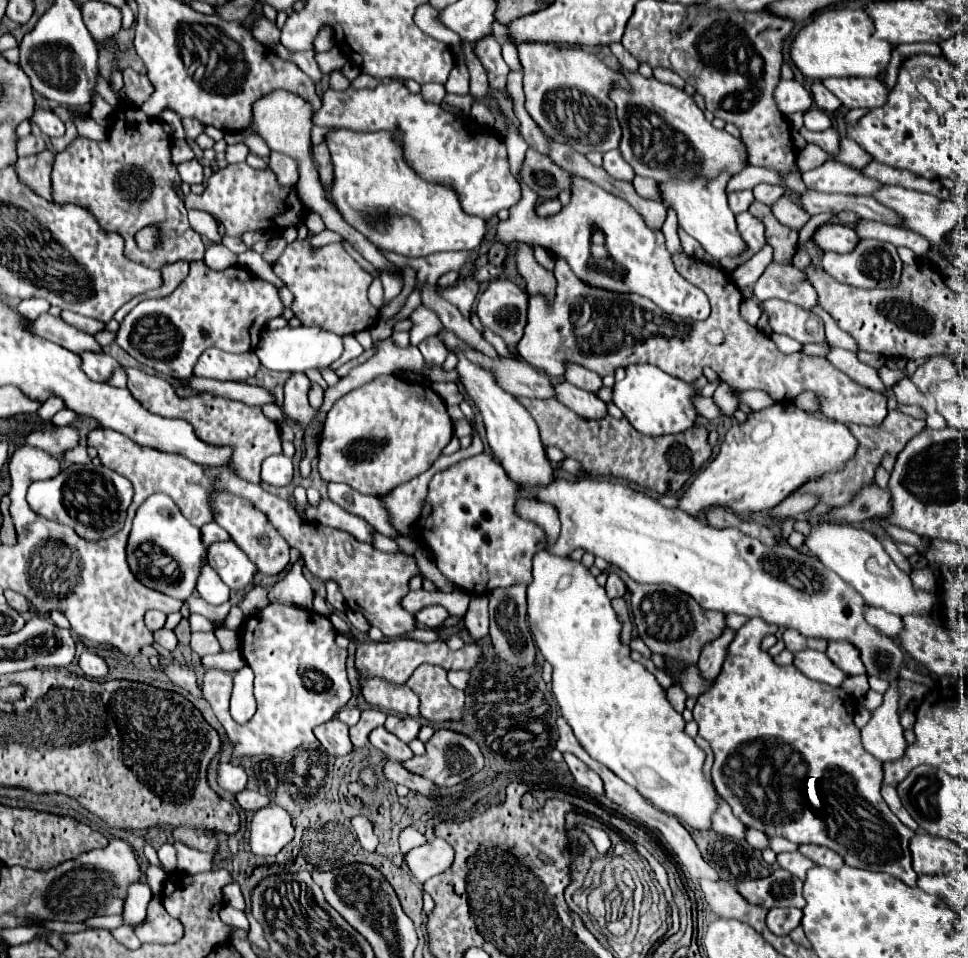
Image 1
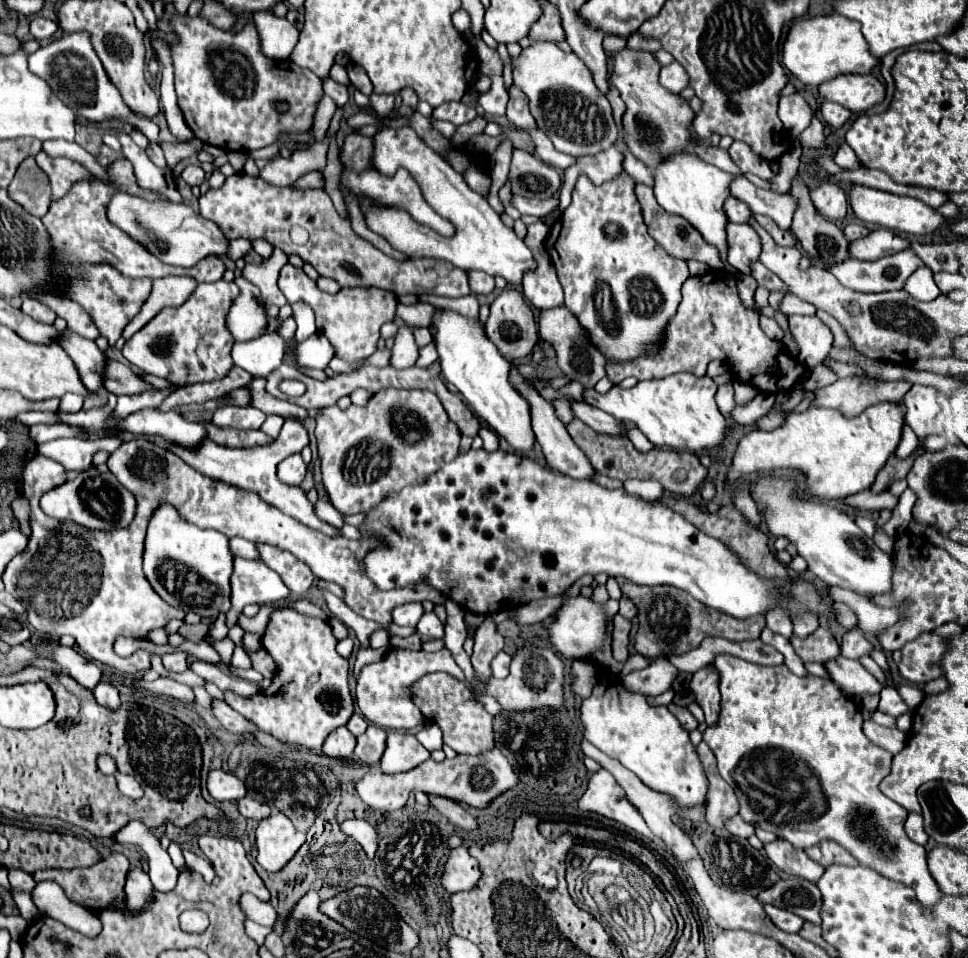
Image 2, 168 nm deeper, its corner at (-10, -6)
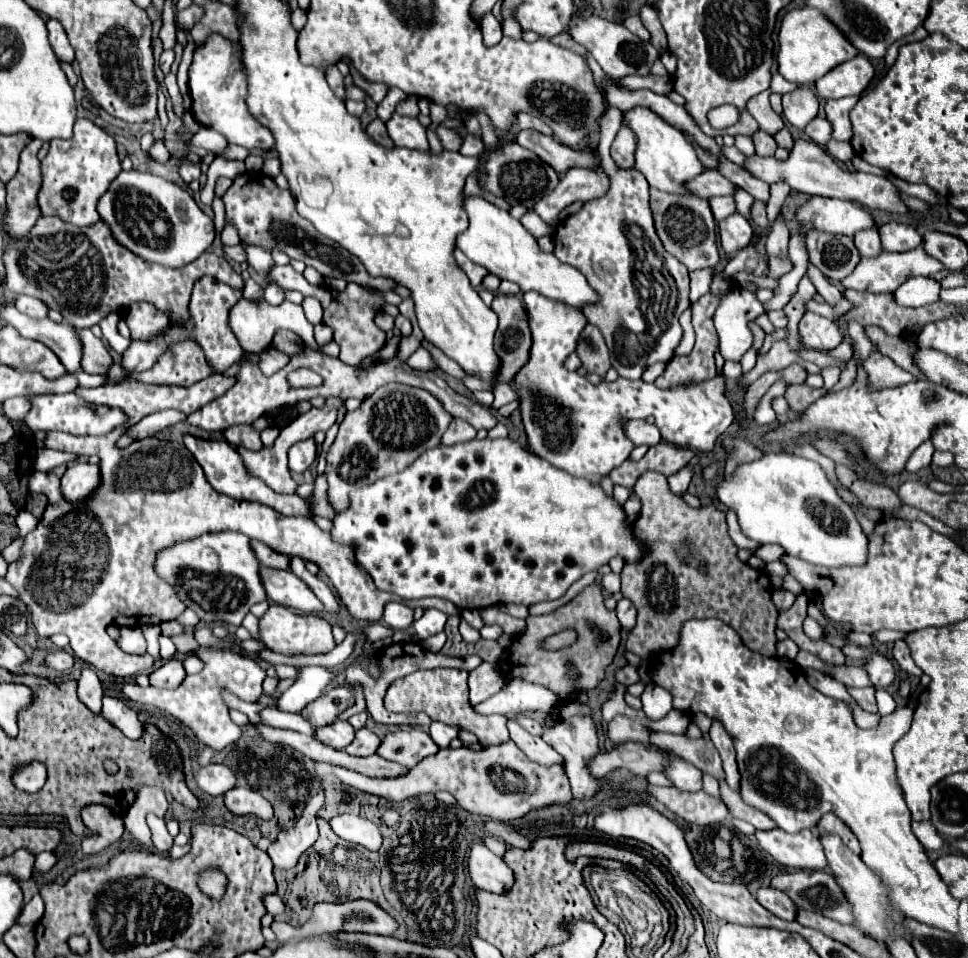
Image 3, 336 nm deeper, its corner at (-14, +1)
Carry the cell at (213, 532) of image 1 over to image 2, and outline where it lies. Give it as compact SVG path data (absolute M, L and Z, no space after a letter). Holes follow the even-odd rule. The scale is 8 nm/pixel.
M234 537L230 539L230 549L236 557L246 557L246 559L260 559L260 553L258 553L258 547L256 543L250 543L246 539L240 539L240 537Z

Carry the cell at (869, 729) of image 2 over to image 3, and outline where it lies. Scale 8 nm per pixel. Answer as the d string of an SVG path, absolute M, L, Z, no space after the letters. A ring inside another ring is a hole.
M850 704L852 712L854 712L854 720L860 728L876 728L878 722L880 722L880 716L878 714L870 714L870 712L862 712L858 706Z

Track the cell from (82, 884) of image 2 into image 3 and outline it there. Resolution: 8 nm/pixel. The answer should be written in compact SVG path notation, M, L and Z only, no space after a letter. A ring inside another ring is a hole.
M88 804L82 808L82 822L90 828L90 830L98 830L99 837L108 844L120 840L120 836L124 834L124 822L120 816L112 814L108 806L104 804Z

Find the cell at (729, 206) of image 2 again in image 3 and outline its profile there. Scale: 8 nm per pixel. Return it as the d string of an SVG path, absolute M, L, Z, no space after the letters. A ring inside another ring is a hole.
M716 196L716 198L710 198L710 208L714 212L716 222L720 222L726 216L736 212L736 202L734 202L732 196Z

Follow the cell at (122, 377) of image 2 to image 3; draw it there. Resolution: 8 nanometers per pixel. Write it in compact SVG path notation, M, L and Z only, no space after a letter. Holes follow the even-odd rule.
M78 330L82 336L82 346L84 346L84 360L82 360L82 370L88 374L100 374L108 376L108 368L114 364L108 348L100 338L96 338L90 330Z

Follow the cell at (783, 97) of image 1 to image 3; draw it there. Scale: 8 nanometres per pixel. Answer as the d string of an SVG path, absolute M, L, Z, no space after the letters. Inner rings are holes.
M806 86L784 94L782 106L784 106L784 114L782 114L784 120L800 130L804 130L806 124L814 120L818 114L816 94L812 92L812 88L806 88Z

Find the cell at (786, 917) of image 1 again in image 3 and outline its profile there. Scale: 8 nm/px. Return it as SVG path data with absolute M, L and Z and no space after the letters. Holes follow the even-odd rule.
M760 888L756 892L756 898L766 910L776 914L778 918L782 918L782 920L796 920L798 908L784 892L776 892L774 888Z

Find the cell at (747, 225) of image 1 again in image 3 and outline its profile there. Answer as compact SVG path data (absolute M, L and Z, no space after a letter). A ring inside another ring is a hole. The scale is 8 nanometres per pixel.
M732 214L718 224L718 234L720 234L722 250L726 254L734 254L734 252L738 252L750 244L754 230L750 228L750 224L746 222L744 216Z

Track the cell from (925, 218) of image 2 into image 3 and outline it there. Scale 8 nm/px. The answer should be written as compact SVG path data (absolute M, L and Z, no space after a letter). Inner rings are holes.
M802 138L794 140L794 148L792 148L786 162L778 162L774 156L760 158L758 154L754 154L748 158L746 168L754 176L758 176L760 180L764 180L768 184L774 184L778 180L786 180L790 184L790 188L806 192L806 194L842 198L842 200L858 202L870 210L882 210L882 212L890 212L890 214L898 214L898 216L904 216L910 212L910 208L902 202L900 190L888 178L866 174L866 172L844 172L836 164L836 160L822 146L818 146L812 140L802 140Z

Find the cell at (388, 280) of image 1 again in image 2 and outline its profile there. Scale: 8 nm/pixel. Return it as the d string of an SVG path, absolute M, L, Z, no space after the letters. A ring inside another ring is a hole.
M234 173L226 177L224 187L208 189L208 193L200 197L200 215L222 227L226 239L264 237L272 247L282 249L286 255L298 255L304 263L310 263L318 275L338 281L340 287L360 287L362 279L364 287L378 287L394 295L434 293L464 297L472 293L468 273L450 261L428 257L398 261L358 237L350 221L338 217L332 199L322 189L294 191L290 187L274 187L262 177Z

